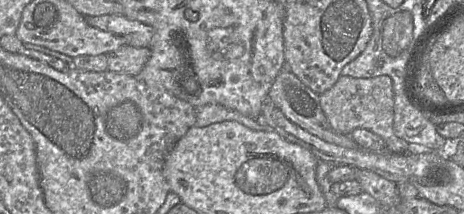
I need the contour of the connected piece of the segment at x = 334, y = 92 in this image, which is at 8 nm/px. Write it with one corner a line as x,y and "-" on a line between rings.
341,75
329,90
319,95
319,99
321,108
335,131
349,135
357,128
367,129
380,136
384,140
387,150
395,154
419,150
412,149
409,143
394,133
394,90
389,76
354,78

